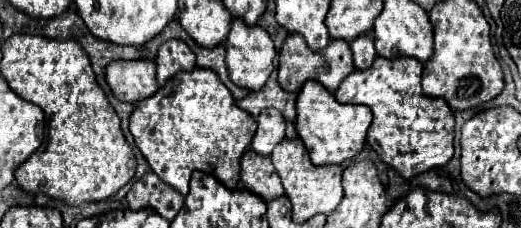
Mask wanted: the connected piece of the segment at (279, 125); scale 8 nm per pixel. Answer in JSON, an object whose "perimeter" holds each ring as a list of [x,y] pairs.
{"perimeter":[[[265,108],[257,118],[257,134],[251,142],[251,148],[257,154],[269,156],[273,148],[285,138],[285,118],[275,108]]]}

